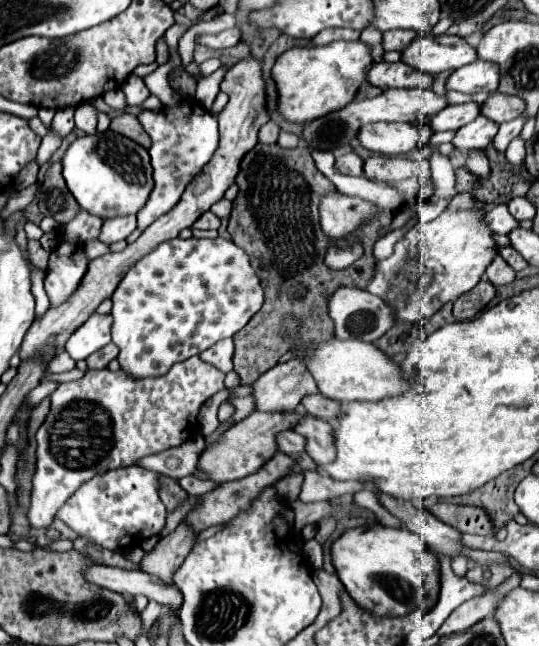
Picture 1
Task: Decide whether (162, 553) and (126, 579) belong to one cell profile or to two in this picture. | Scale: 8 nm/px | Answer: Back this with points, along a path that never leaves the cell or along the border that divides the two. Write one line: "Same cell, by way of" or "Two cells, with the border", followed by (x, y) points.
Two cells, with the border (141, 570), (143, 570), (143, 572), (146, 572), (148, 575), (155, 576), (156, 579), (160, 580), (160, 583), (168, 584), (168, 587), (174, 587)

